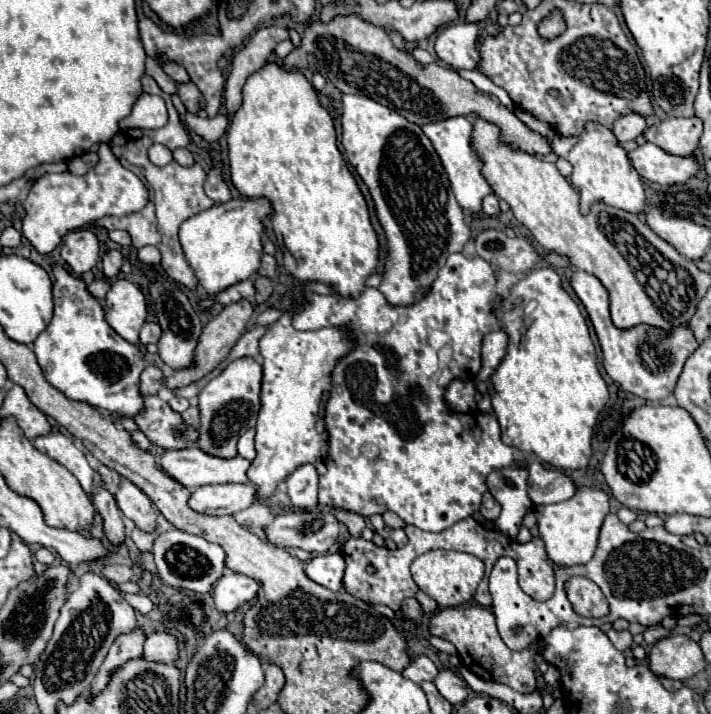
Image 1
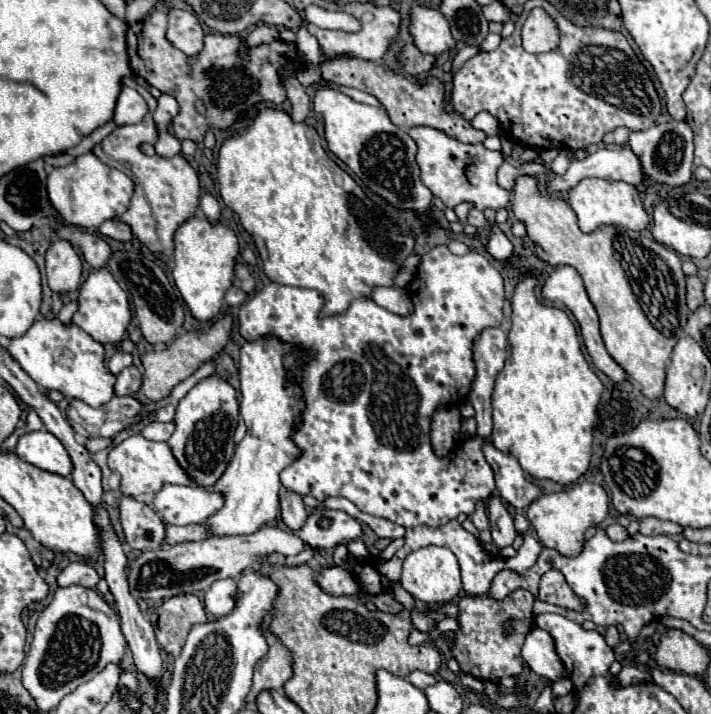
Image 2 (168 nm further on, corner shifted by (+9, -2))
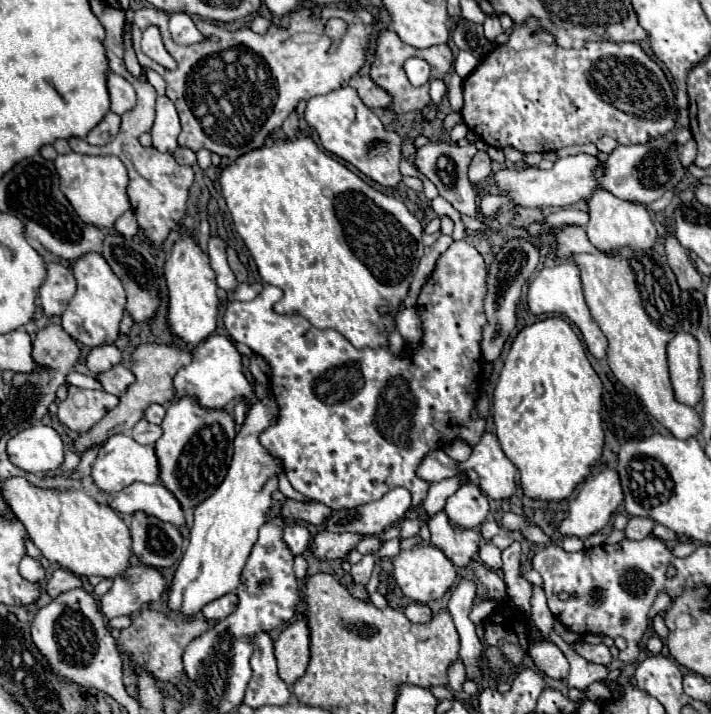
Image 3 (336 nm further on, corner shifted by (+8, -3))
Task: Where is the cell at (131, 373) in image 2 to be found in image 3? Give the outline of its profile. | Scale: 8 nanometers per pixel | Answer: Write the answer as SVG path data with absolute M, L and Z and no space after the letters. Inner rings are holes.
M115 364L109 370L95 374L95 378L101 382L103 390L113 396L121 396L127 390L127 386L135 382L133 372L129 368L125 368L123 364Z

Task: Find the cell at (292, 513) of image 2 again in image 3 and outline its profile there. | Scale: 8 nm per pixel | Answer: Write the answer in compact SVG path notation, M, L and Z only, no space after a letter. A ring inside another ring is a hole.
M291 524L291 526L285 526L285 542L291 550L293 556L301 556L309 550L309 544L311 544L311 534L305 526L299 526L299 524Z

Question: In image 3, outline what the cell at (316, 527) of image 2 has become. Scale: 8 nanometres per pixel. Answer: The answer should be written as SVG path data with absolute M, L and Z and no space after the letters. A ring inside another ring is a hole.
M393 488L383 498L351 510L333 512L325 522L329 532L359 532L363 536L381 534L387 526L401 522L411 510L411 492Z

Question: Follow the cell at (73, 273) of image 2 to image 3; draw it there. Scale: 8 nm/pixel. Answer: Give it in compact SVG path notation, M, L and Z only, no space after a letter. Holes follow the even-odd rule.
M59 262L47 266L47 278L39 288L39 300L45 316L61 316L75 294L75 278L71 270Z

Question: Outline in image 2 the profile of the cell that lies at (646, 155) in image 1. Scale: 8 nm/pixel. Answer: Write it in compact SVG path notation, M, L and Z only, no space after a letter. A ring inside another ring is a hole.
M598 149L588 155L584 161L572 161L564 175L554 175L548 183L550 191L568 191L584 177L602 177L608 181L626 181L632 185L644 183L646 175L642 175L642 163L638 163L638 155L624 149Z

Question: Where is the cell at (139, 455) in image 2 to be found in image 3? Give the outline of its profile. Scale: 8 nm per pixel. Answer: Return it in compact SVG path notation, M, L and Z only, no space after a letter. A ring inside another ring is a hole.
M115 434L99 450L99 454L93 462L91 478L93 478L95 486L101 488L103 492L115 494L131 482L145 482L145 484L159 482L159 462L157 462L153 446L141 446L129 434Z

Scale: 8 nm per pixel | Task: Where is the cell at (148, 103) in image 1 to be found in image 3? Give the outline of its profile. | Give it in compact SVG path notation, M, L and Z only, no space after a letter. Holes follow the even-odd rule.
M107 70L107 90L111 98L111 110L115 114L123 114L135 106L135 90L133 86L119 74Z

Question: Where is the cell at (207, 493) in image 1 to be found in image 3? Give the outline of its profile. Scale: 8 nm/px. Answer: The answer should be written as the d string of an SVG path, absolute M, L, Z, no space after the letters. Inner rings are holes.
M129 484L113 496L109 506L119 514L145 512L173 526L183 526L185 516L177 498L161 484Z

